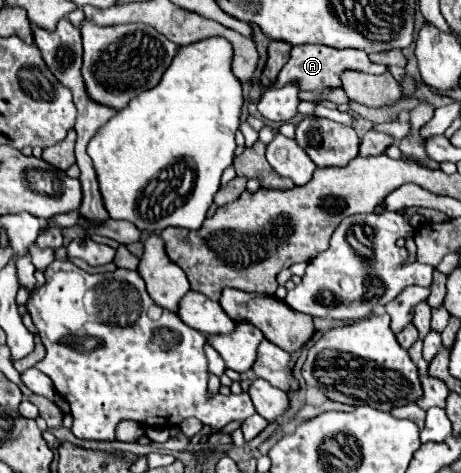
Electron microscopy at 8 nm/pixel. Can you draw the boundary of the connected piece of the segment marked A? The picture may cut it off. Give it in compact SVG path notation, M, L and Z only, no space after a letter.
M296 45L292 47L288 63L282 67L274 87L284 87L288 83L296 83L300 91L314 91L322 93L324 89L340 89L342 81L340 75L344 71L362 71L362 73L372 73L372 75L382 75L386 73L384 65L376 65L368 59L368 53L360 49L334 49L326 45Z

